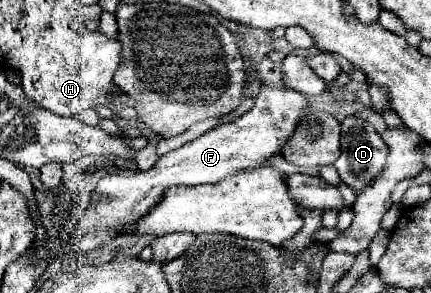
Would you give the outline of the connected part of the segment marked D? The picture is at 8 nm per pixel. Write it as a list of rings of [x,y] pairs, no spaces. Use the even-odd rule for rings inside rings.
[[[348,118],[342,122],[342,154],[340,158],[334,162],[342,182],[346,182],[350,188],[356,190],[356,194],[360,194],[374,176],[380,174],[386,158],[388,158],[388,146],[384,144],[384,140],[376,134],[376,130],[372,128],[372,124],[368,124],[362,118]]]

